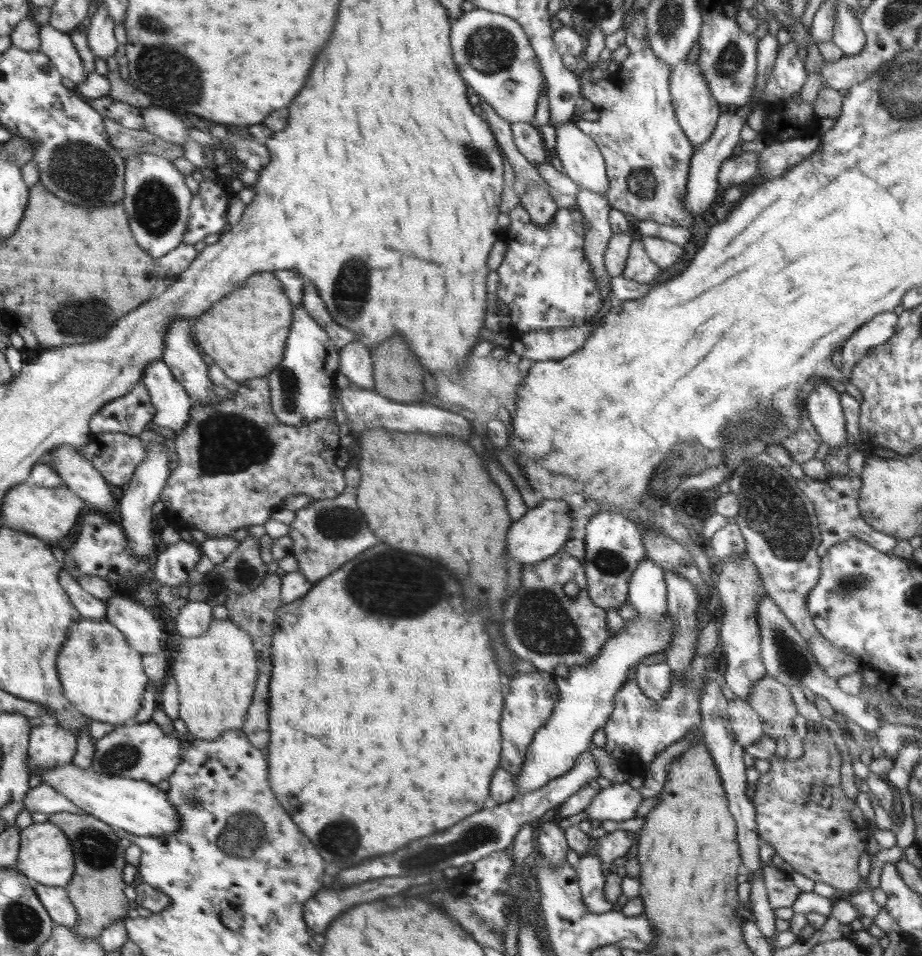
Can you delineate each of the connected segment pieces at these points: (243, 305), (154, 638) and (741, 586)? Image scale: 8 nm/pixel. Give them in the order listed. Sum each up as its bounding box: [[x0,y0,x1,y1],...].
[[195,271,292,383],[105,598,165,654],[714,556,768,701]]

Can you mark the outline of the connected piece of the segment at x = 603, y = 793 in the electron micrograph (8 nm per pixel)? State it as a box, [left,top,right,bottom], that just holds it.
[585,781,643,820]

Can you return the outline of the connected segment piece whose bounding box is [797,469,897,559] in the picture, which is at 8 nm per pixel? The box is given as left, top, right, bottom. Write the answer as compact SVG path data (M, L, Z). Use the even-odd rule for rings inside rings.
M850 469L842 476L826 478L824 480L813 479L802 475L797 479L798 488L810 499L815 508L818 519L821 541L817 548L817 556L822 559L835 544L844 542L850 538L859 538L873 545L880 552L891 553L896 546L897 539L888 534L874 530L863 518L859 511L859 496L862 486L861 478Z

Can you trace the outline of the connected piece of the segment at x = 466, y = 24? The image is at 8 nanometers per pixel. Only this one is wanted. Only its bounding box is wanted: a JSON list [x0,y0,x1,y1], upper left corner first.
[449,7,548,124]

